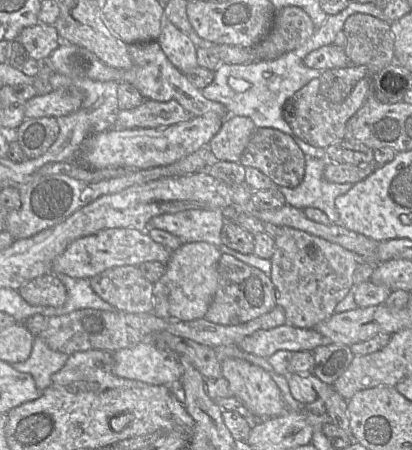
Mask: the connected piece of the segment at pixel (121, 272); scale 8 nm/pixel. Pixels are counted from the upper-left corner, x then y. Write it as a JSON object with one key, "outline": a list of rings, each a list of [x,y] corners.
{"outline":[[[137,266],[112,267],[88,280],[94,292],[119,311],[154,311],[154,283],[148,281]]]}

